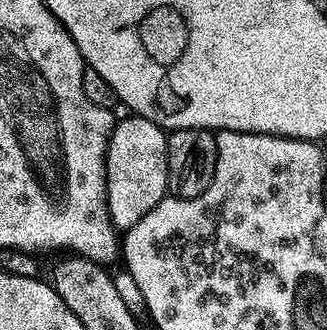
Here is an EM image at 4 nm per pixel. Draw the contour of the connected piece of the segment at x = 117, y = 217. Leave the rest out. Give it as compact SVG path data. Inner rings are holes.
M125 114L125 119L121 118L116 126L112 129L112 134L108 136L108 148L106 149L106 157L104 158L104 176L106 177L106 197L108 198L108 213L112 218L112 223L116 226L117 232L123 233L131 230L132 227L138 225L142 221L142 217L146 217L146 213L150 213L150 209L154 209L154 205L158 205L158 201L162 201L168 195L168 135L165 128L158 126L154 121L150 121L141 115Z

